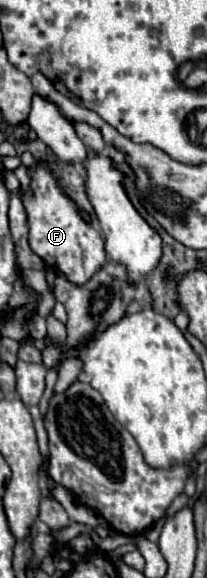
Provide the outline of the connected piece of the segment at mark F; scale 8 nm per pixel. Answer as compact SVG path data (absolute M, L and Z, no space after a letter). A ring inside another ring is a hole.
M37 162L35 168L27 168L27 176L31 180L31 194L23 186L19 188L19 194L27 212L31 250L71 282L87 282L95 274L95 270L99 270L107 262L103 236L79 214L77 204L63 190L61 178L51 162Z

